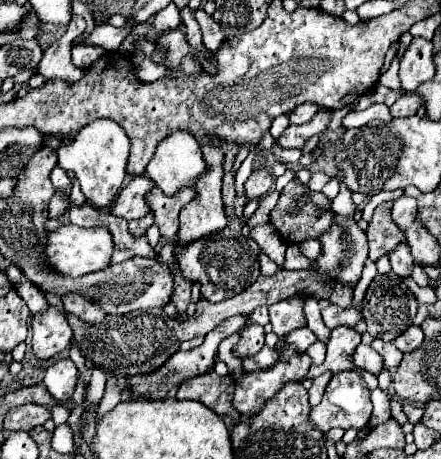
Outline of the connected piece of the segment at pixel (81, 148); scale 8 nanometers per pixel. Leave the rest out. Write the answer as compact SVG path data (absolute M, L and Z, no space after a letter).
M94 120L76 134L72 144L60 146L58 166L64 168L66 172L72 170L76 174L80 188L92 206L108 208L124 182L128 152L130 152L130 140L128 140L126 132L116 122Z

